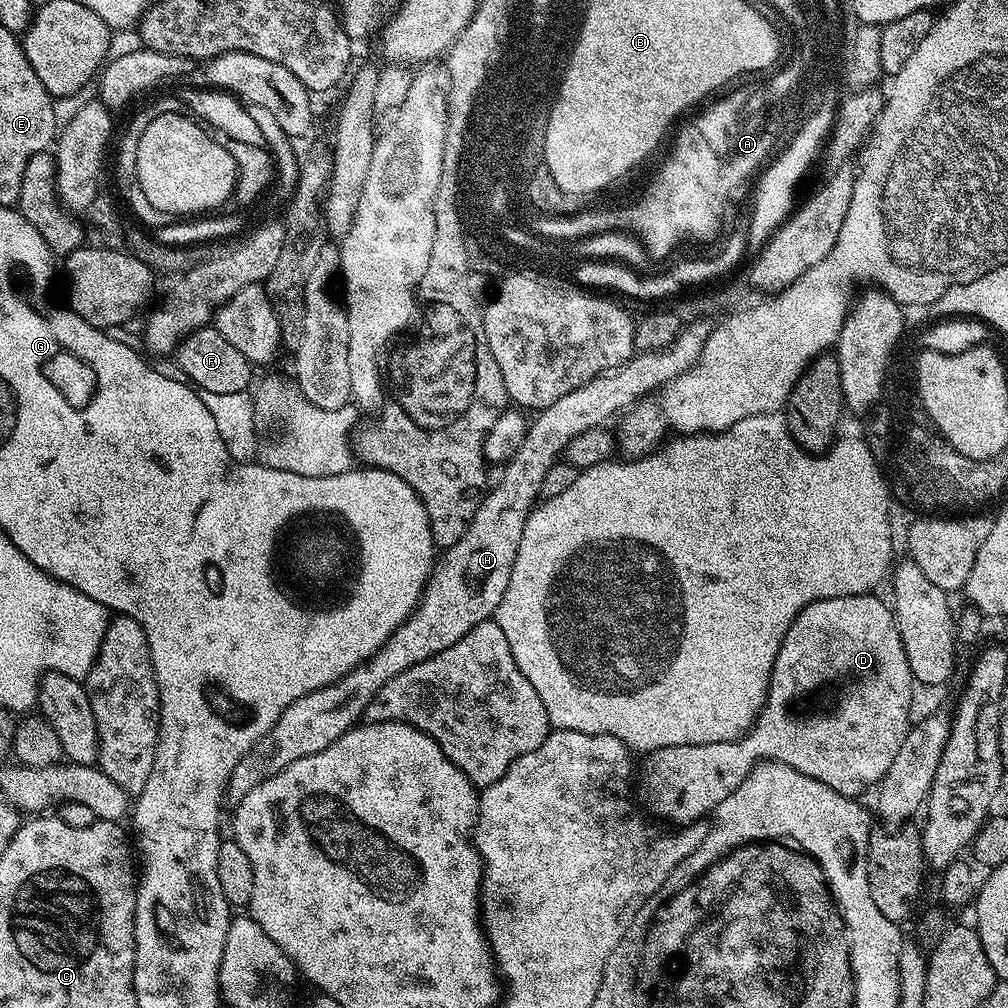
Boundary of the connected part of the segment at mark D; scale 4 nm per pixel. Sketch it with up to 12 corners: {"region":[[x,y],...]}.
{"region":[[893,609],[798,613],[739,740],[651,749],[638,792],[703,821],[766,760],[860,798],[913,719]]}

